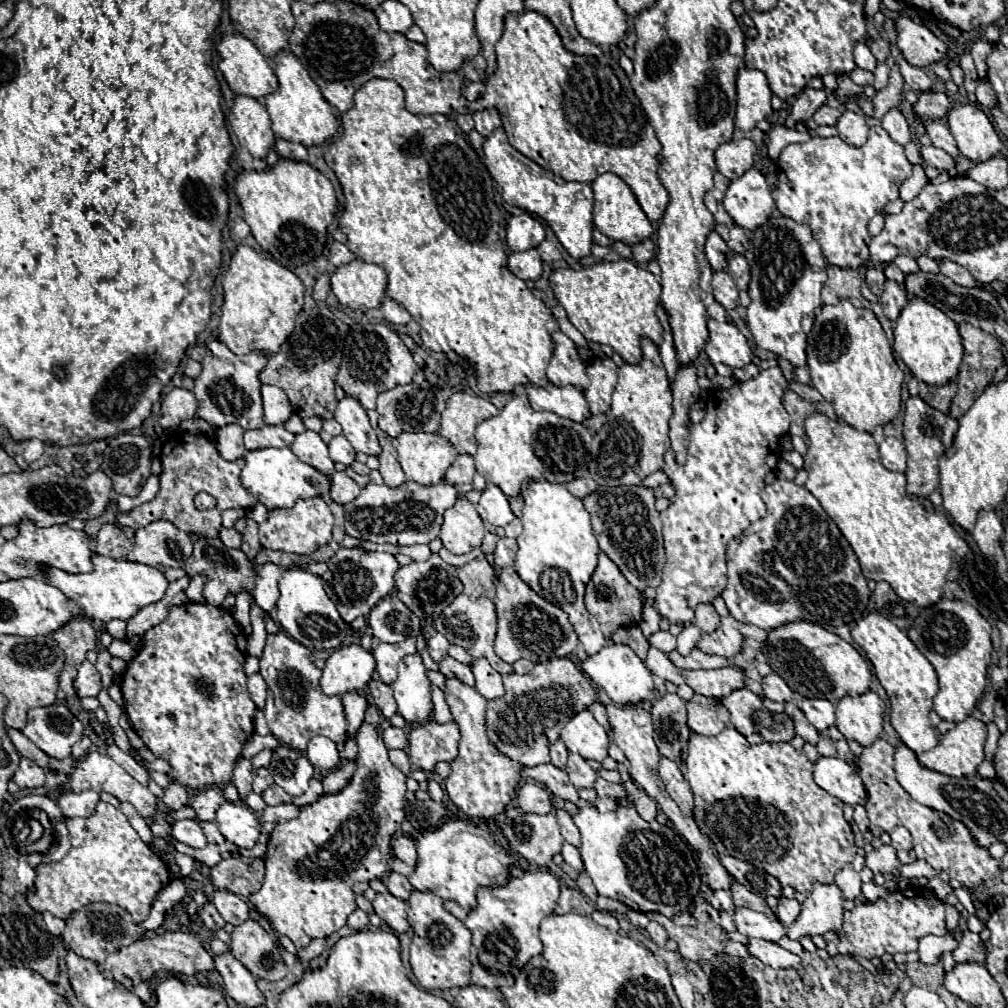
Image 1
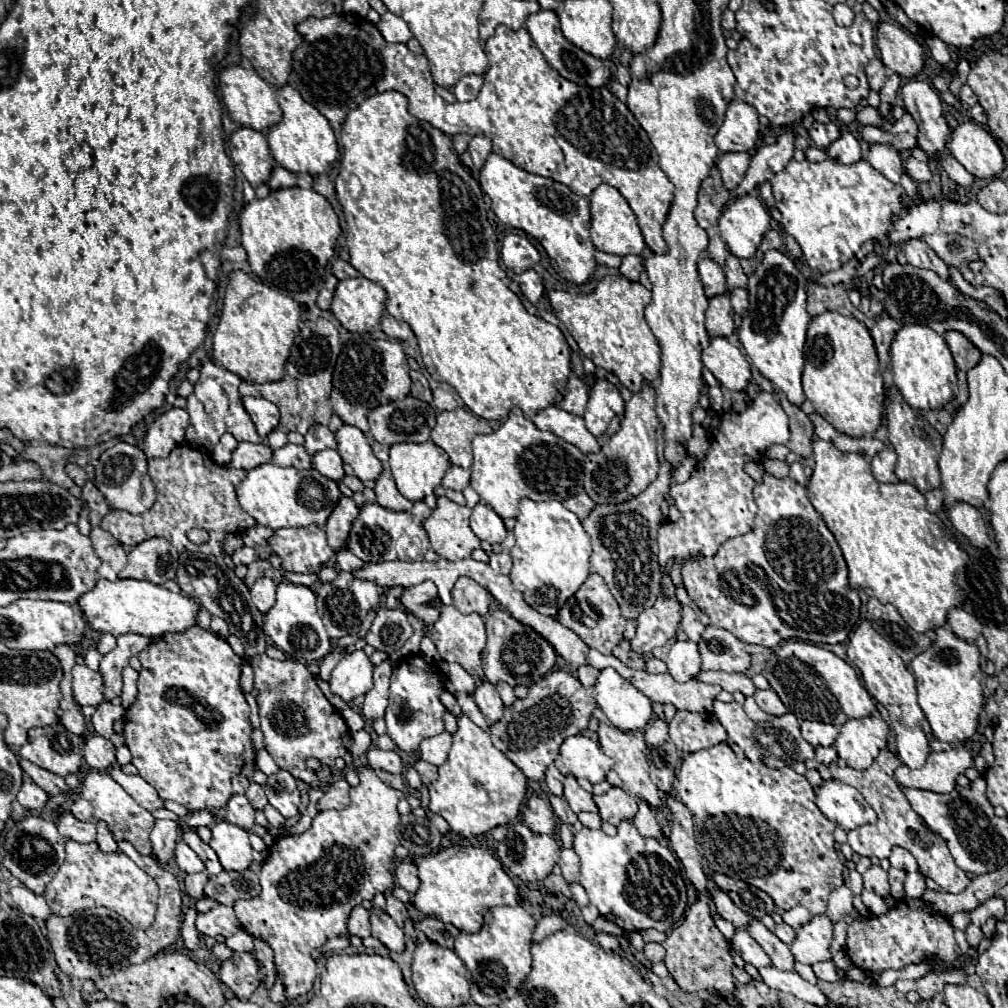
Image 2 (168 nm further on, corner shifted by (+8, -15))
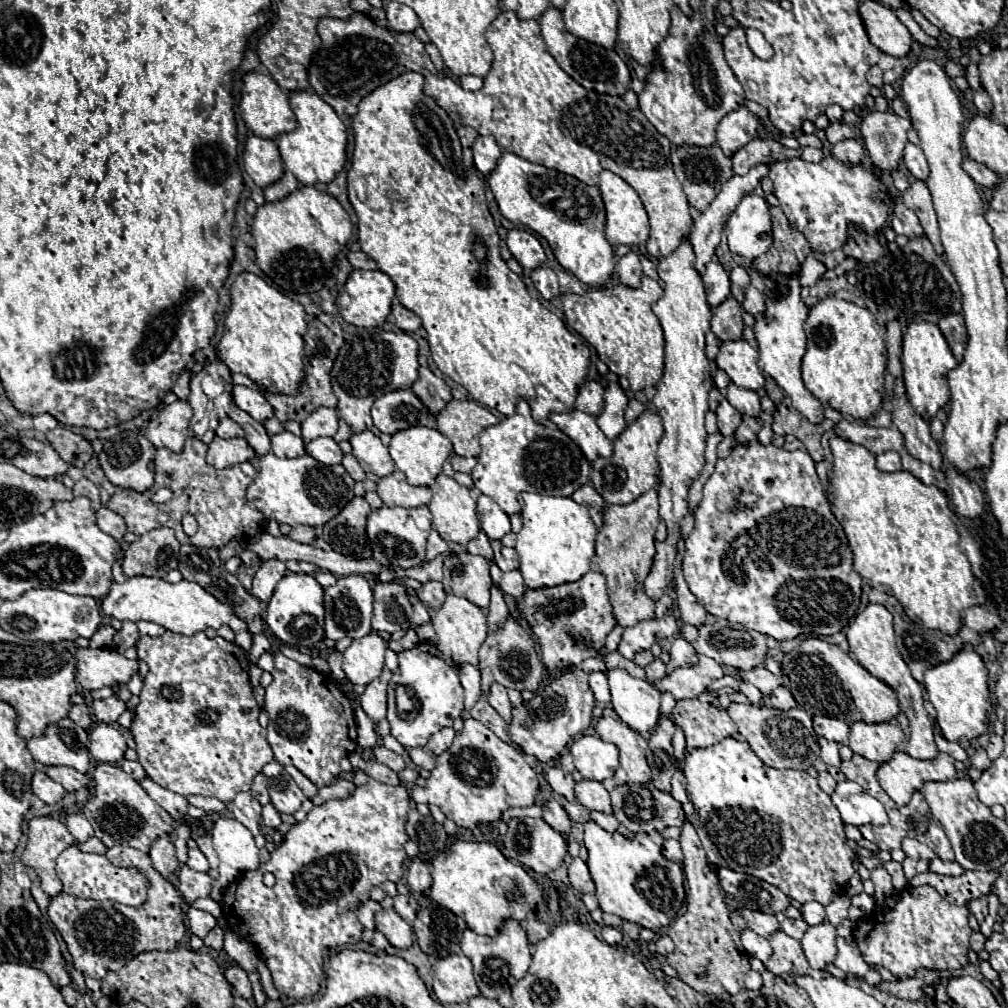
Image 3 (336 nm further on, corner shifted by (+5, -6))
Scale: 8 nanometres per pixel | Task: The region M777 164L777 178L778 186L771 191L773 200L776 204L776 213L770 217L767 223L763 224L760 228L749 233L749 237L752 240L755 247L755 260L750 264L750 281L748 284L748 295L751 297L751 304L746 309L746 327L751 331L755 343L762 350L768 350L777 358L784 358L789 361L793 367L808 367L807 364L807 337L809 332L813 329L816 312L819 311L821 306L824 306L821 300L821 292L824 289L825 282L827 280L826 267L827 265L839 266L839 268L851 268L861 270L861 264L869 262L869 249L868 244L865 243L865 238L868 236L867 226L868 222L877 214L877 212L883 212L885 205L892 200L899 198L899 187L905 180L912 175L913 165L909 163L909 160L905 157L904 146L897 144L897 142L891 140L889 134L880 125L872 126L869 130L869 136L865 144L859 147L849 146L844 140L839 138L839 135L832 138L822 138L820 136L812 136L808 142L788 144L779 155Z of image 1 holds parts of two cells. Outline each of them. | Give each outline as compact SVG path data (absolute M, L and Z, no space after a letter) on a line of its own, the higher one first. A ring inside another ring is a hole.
M880 125L870 127L867 141L859 147L849 146L849 144L839 138L839 135L833 136L832 138L822 138L816 135L812 136L808 142L788 144L779 155L778 160L776 160L776 164L776 173L779 182L777 188L771 191L771 195L773 200L775 200L777 213L782 216L786 216L786 218L792 218L795 222L805 224L805 226L809 227L813 238L815 238L821 247L825 263L832 266L839 266L839 268L851 268L858 270L863 268L861 267L861 264L863 264L865 260L869 262L870 257L868 244L865 243L865 238L868 236L867 223L877 214L877 212L883 212L883 209L888 202L899 198L899 187L903 184L903 182L905 182L905 180L911 177L913 168L913 165L910 164L909 160L905 157L904 146L901 146L901 144L897 144L897 142L891 140L889 134L887 134L886 130L884 130L884 128Z
M774 213L767 223L749 233L755 247L755 260L750 264L750 281L748 295L751 304L746 309L746 327L751 331L755 343L762 350L768 350L777 358L784 358L793 367L808 367L807 337L813 329L816 312L824 306L821 292L827 280L825 259L821 247L813 238L812 232L805 224L799 224L792 218Z

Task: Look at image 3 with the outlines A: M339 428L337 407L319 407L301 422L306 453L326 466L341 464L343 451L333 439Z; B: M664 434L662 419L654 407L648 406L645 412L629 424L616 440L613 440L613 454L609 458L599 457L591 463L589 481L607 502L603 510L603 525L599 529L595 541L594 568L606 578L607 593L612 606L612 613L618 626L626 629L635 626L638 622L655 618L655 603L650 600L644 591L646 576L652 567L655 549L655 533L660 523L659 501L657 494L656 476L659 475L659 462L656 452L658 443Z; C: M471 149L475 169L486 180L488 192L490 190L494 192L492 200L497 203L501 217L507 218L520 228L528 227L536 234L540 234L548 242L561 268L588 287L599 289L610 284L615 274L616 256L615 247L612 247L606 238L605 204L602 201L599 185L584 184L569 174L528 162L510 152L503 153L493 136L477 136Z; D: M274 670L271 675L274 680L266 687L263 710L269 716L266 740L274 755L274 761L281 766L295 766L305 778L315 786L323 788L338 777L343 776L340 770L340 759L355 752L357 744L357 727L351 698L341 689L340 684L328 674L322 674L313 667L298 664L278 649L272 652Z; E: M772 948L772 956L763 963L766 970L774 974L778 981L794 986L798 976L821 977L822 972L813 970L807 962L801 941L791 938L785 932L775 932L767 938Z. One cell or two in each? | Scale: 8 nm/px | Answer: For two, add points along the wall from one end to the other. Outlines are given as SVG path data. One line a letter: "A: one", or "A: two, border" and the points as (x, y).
A: two, border (332, 437), (316, 437), (305, 444)
B: two, border (655, 489), (644, 491), (629, 503), (607, 505)
C: two, border (503, 153), (494, 167), (486, 180)
D: one
E: one

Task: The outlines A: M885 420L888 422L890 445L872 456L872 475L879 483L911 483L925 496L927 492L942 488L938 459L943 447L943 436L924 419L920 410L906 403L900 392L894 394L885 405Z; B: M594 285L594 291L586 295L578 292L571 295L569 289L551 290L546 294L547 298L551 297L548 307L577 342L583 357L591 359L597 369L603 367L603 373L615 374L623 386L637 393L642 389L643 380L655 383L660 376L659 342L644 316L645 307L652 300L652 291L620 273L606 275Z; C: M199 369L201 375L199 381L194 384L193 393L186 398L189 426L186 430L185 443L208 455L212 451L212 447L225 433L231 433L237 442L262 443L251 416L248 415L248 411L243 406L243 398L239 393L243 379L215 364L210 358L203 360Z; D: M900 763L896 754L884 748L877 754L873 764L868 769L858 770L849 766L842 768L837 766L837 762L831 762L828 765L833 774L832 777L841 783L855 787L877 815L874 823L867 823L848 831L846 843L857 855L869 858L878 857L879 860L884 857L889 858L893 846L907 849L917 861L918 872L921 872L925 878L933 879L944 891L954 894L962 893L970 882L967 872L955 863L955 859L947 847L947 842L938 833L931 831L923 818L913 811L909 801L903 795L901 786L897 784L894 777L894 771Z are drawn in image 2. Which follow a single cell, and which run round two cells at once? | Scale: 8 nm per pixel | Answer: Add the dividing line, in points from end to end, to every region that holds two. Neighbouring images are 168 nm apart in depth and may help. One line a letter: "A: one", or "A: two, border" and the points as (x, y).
A: two, border (890, 443), (896, 452), (897, 459), (894, 466), (894, 474), (899, 481)
B: one
C: one
D: one

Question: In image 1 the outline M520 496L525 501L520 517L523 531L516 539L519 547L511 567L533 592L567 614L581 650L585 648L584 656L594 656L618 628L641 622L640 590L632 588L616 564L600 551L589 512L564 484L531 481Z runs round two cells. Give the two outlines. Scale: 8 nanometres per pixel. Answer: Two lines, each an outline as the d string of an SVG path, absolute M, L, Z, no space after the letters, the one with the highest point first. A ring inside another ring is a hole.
M547 480L529 482L529 486L520 491L520 496L525 501L520 517L523 531L516 539L519 547L511 567L533 592L567 614L581 650L585 648L584 656L594 656L608 645L609 640L601 633L599 622L584 607L586 584L598 564L600 551L589 512L582 499L573 496L564 484Z
M599 551L598 564L591 580L586 584L584 607L599 622L601 633L605 636L605 639L609 640L618 628L638 625L641 622L641 612L644 606L641 601L640 590L632 588L619 568L616 568L616 564L603 551Z

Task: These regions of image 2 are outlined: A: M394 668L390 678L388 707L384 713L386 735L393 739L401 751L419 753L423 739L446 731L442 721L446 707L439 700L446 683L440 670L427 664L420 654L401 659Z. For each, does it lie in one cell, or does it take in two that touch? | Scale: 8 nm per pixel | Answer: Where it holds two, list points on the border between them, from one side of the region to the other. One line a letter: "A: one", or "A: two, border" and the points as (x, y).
A: one

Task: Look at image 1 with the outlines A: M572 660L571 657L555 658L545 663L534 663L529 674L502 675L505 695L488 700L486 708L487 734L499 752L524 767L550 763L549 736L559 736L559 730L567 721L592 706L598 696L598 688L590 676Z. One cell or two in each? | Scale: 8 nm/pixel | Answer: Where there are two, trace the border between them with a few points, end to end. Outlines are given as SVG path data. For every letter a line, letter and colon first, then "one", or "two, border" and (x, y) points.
A: one

